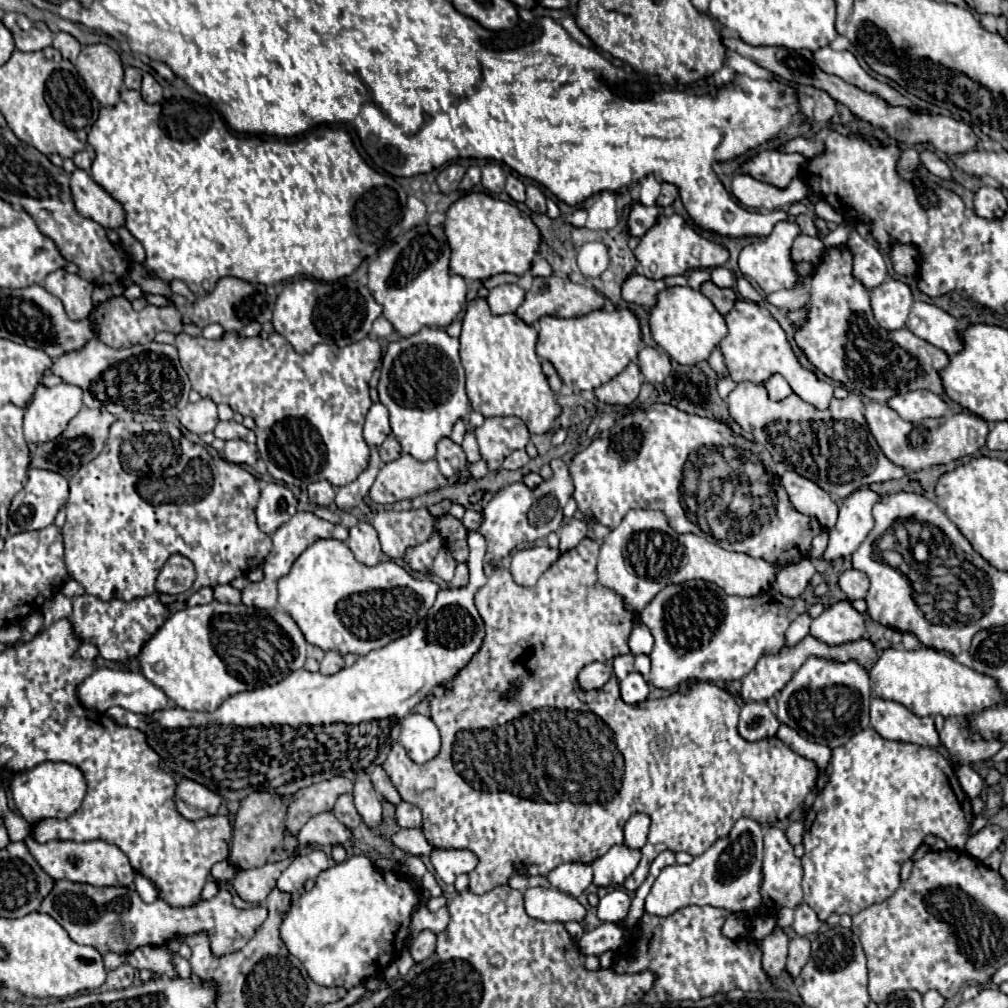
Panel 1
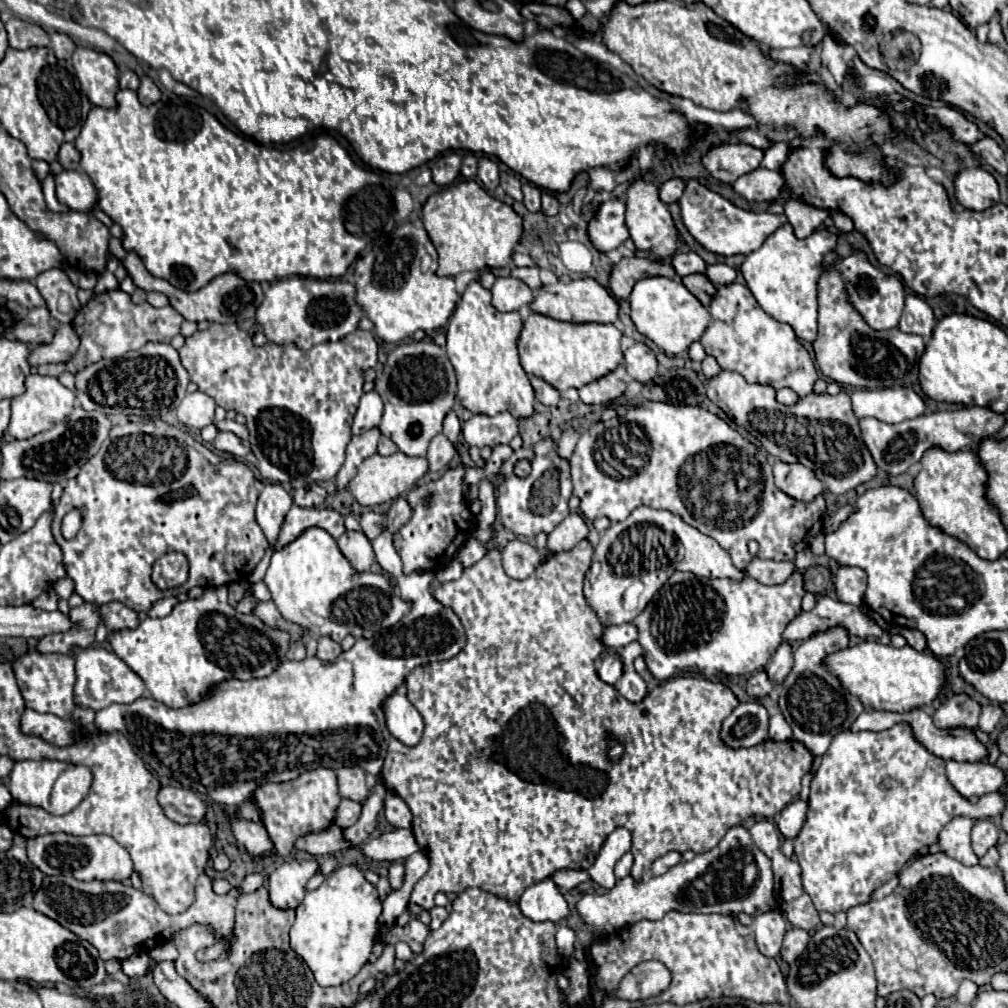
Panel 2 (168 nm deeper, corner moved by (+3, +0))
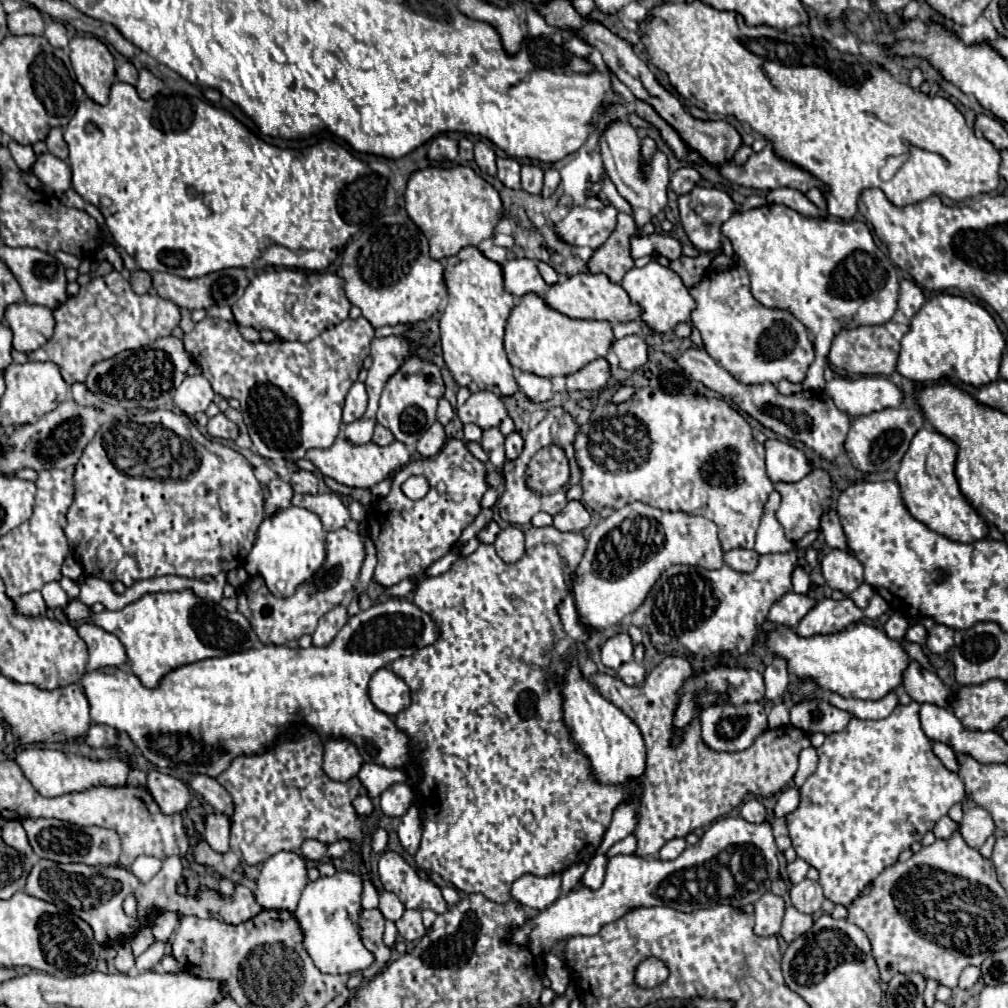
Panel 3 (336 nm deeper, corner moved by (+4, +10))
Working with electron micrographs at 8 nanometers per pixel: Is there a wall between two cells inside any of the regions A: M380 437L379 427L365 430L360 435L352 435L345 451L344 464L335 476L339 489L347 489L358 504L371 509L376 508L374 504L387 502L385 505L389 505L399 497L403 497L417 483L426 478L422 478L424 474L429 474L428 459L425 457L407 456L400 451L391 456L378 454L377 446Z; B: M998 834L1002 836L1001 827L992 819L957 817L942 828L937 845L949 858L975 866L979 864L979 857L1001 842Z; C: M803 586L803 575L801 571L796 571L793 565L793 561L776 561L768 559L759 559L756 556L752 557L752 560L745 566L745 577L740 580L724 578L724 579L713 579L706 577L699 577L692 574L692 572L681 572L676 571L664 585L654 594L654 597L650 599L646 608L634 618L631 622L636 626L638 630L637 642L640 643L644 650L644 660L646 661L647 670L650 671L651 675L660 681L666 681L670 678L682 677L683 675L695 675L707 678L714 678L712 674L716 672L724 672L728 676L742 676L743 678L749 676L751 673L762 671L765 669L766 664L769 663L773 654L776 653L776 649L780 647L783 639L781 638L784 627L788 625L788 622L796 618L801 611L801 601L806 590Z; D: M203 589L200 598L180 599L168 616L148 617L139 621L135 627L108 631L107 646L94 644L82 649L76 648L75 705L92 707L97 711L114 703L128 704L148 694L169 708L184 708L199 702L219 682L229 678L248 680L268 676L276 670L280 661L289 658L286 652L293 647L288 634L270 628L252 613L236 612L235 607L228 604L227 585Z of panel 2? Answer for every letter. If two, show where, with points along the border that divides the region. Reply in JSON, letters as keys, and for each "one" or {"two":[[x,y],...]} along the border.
{"A":{"two":[[377,453],[366,457],[357,466],[355,474],[347,482],[347,488]]},"B":{"two":[[975,819],[970,831],[970,844],[971,849],[978,857]]},"C":{"two":[[795,571],[783,581],[775,584],[761,583],[753,577],[745,575]]},"D":{"two":[[107,647],[141,679],[147,693]]}}

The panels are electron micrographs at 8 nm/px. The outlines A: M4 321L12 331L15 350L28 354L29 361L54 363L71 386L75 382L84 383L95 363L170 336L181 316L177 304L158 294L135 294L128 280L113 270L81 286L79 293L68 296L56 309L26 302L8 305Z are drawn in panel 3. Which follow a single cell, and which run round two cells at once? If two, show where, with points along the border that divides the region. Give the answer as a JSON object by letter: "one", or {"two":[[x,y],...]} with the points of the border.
{"A":{"two":[[54,309],[55,325],[52,335],[38,348],[27,353]]}}

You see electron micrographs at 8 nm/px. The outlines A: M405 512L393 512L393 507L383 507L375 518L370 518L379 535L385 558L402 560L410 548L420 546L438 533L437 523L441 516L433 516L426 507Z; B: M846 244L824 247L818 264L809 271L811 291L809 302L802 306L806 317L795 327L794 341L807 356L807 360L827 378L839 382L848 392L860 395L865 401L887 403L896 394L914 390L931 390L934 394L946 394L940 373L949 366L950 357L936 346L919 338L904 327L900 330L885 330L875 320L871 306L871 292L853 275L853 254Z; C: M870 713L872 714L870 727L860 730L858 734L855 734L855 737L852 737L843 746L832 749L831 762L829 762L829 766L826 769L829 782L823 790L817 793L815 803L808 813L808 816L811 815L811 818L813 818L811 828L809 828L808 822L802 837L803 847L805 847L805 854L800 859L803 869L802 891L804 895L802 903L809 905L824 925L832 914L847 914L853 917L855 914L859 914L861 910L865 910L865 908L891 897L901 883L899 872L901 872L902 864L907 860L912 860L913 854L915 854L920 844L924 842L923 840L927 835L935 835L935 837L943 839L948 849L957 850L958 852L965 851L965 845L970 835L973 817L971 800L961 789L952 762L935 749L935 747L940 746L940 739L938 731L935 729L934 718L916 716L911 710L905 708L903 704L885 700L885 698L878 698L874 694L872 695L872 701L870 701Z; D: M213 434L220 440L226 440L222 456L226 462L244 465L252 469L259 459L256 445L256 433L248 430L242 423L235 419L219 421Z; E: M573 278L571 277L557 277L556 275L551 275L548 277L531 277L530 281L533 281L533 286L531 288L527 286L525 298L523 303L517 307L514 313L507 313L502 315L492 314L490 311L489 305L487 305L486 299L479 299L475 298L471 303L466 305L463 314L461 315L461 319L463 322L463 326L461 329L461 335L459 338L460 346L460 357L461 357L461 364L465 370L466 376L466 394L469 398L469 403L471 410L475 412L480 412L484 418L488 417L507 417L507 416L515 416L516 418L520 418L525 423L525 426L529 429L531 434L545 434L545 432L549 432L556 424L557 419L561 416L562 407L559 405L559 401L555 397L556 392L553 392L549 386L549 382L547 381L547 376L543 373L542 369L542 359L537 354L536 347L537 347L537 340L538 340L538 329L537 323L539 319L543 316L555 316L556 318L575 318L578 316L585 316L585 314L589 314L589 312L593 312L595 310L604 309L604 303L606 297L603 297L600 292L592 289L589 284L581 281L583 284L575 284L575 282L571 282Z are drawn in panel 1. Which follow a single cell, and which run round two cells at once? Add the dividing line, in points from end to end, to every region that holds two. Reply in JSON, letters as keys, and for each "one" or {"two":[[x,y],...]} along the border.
{"A":"one","B":"one","C":{"two":[[870,727],[888,739],[934,747]]},"D":{"two":[[226,441],[236,438],[255,443]]},"E":{"two":[[514,314],[527,324],[536,326]]}}

